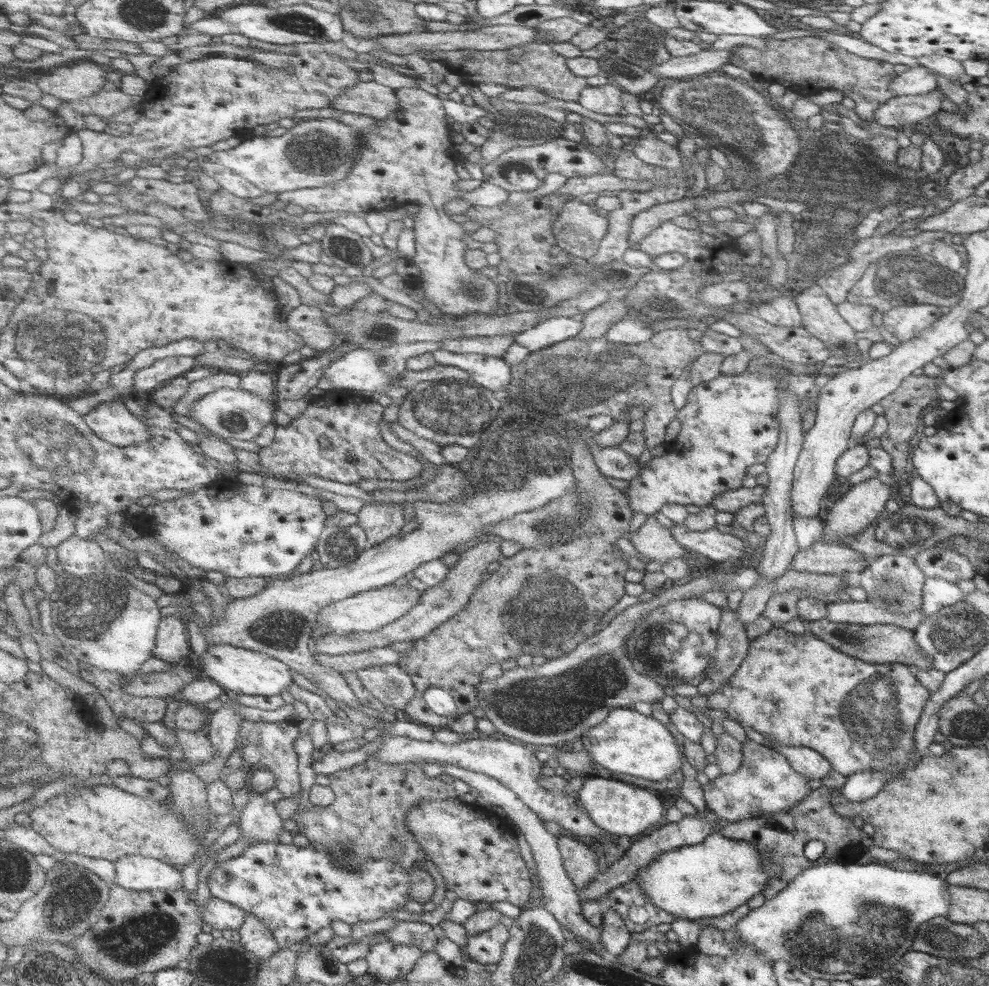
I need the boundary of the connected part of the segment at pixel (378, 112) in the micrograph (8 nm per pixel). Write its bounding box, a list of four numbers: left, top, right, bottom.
[333,81,401,121]

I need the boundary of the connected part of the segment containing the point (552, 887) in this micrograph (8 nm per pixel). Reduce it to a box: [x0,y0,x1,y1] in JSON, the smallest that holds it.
[439,762,614,960]

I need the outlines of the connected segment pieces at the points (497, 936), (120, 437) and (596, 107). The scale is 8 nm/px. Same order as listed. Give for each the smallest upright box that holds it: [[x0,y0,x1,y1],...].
[[467,923,510,965],[85,401,153,446],[580,85,624,117]]

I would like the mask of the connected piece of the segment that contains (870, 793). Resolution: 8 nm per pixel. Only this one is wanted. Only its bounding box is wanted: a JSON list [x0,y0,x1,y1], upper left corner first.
[842,771,895,802]

